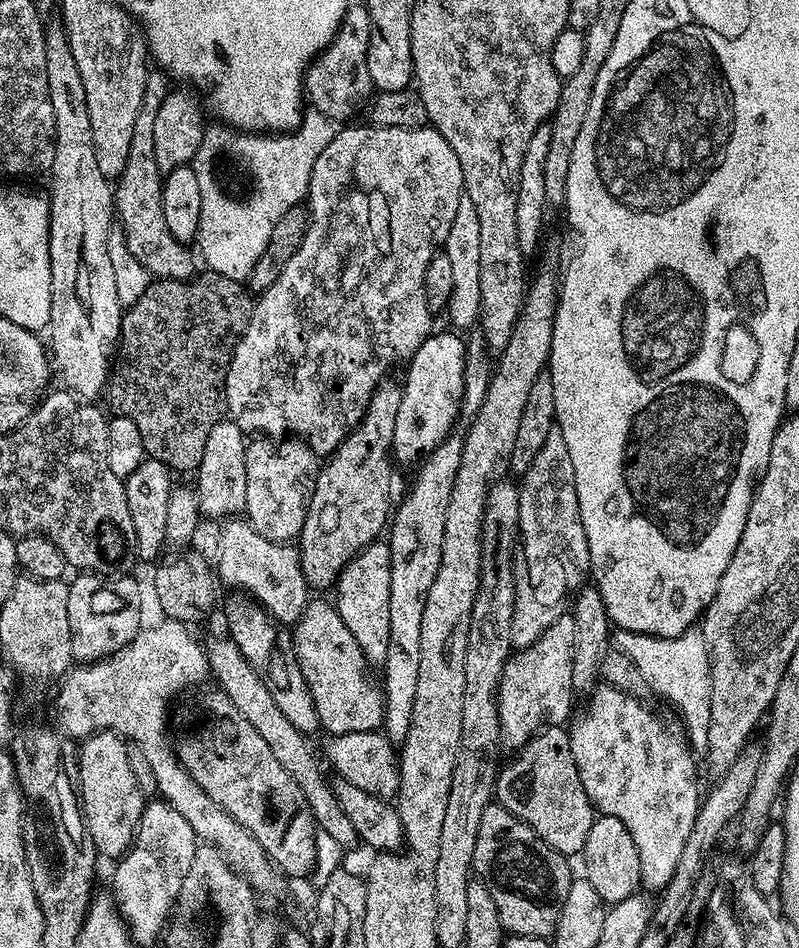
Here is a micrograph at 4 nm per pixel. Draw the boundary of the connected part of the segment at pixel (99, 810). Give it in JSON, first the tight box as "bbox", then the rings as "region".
{"bbox":[74,732,146,858],"region":[[[96,732],[93,736],[83,737],[79,744],[74,780],[78,785],[79,807],[85,830],[101,857],[119,858],[128,851],[136,836],[146,797],[130,766],[124,737],[117,732]]]}

